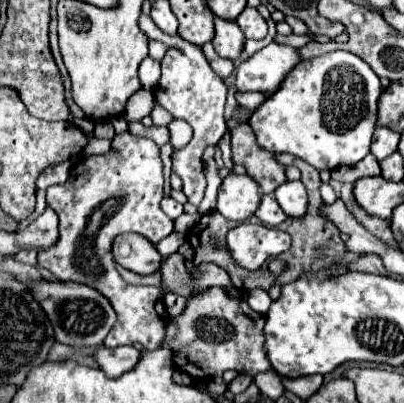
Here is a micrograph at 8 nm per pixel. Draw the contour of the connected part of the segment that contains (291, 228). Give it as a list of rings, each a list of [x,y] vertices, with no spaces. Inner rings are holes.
[[[279,154],[277,156],[279,162],[287,162],[289,166],[297,166],[301,170],[301,182],[305,184],[307,188],[307,196],[309,196],[309,204],[307,204],[307,212],[301,216],[301,218],[289,218],[281,224],[281,230],[285,230],[287,234],[291,234],[293,242],[291,242],[291,248],[285,252],[285,254],[279,254],[279,256],[270,257],[259,270],[261,274],[261,280],[257,282],[257,286],[261,286],[262,289],[268,291],[272,284],[289,284],[293,280],[297,280],[299,276],[307,274],[307,272],[317,272],[321,268],[327,268],[329,264],[337,264],[339,260],[343,260],[343,256],[347,254],[345,250],[345,242],[341,240],[341,234],[339,234],[339,228],[335,224],[331,224],[329,220],[325,220],[321,214],[319,214],[319,208],[323,204],[321,196],[319,196],[319,186],[321,186],[321,180],[319,180],[319,172],[313,170],[313,166],[309,166],[307,162],[301,162],[299,158],[293,158],[289,154]],[[272,260],[283,260],[287,266],[281,274],[271,274],[269,272],[269,263]]]

